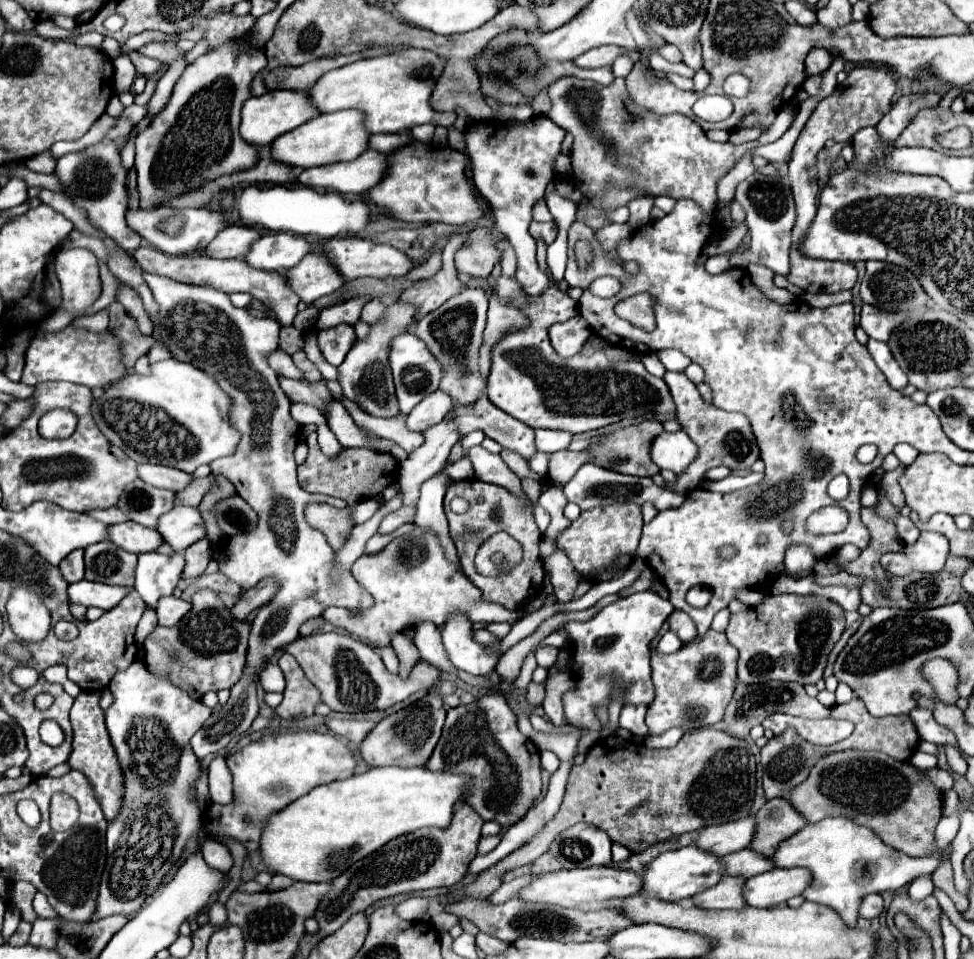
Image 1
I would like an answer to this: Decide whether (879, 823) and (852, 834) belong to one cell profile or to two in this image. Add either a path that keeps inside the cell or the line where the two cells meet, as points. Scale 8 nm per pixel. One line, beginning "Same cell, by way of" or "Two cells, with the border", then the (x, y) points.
Two cells, with the border (807, 822), (817, 823), (823, 818), (828, 817), (847, 817), (856, 822), (856, 825), (871, 829), (887, 846), (893, 847), (912, 857), (923, 856)

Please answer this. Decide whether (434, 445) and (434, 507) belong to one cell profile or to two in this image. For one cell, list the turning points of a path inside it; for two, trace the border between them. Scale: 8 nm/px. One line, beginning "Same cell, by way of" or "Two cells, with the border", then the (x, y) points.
Two cells, with the border (415, 508), (420, 498), (422, 483), (444, 469)

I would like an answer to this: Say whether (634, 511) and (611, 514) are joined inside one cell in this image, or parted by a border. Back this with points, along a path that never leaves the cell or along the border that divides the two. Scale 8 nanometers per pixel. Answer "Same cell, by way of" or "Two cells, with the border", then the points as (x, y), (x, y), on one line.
Same cell, by way of (623, 511)

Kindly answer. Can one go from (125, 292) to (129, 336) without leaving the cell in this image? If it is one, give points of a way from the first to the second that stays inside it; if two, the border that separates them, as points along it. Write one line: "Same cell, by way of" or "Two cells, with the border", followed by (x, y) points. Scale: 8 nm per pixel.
Two cells, with the border (115, 302), (120, 302), (121, 306), (125, 307), (129, 316), (136, 321), (140, 333), (143, 333), (145, 336), (151, 336)

